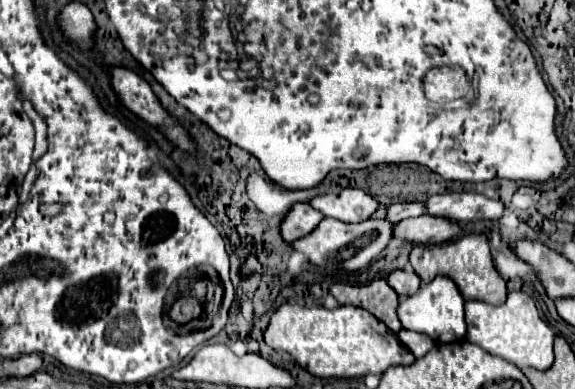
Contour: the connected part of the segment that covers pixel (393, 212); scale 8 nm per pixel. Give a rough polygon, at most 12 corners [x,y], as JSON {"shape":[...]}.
{"shape":[[394,203],[386,211],[390,223],[424,213],[424,203]]}

